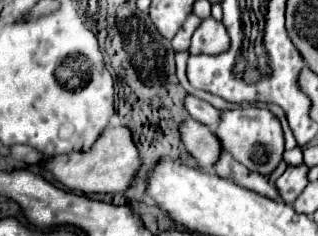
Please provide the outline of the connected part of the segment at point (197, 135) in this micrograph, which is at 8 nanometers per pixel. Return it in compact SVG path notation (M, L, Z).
M185 119L179 125L179 137L189 155L195 157L201 169L213 167L213 161L217 161L219 157L221 143L217 141L217 137L211 133L209 127L205 127L195 119Z

